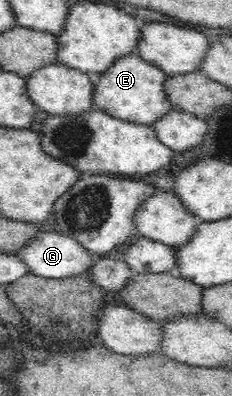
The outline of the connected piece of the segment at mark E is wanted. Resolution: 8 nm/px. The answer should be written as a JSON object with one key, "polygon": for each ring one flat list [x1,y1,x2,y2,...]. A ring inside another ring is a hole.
{"polygon":[[133,53,116,58,104,72,93,77,92,101,102,111,120,120,152,125,172,109,164,92,164,71]]}

